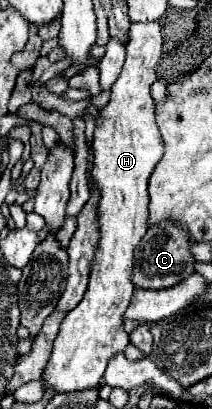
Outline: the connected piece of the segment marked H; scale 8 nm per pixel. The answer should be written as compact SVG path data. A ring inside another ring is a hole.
M153 20L153 22L145 22L145 24L143 24L143 22L131 24L131 28L129 28L129 44L127 44L127 60L125 60L125 64L123 64L123 70L121 70L119 80L111 86L111 100L109 100L109 104L101 110L101 116L99 116L99 120L97 120L95 140L93 140L93 164L91 164L89 174L91 174L93 186L99 190L99 202L97 202L99 244L97 244L97 250L95 250L95 256L93 256L93 262L91 262L89 286L87 286L87 292L85 292L83 300L63 318L61 330L59 330L55 342L53 342L53 352L51 352L49 364L47 364L47 368L43 370L43 376L41 376L43 382L45 382L45 386L53 386L55 392L75 392L75 390L95 388L95 386L99 384L99 380L101 380L101 376L103 376L103 372L105 372L105 368L107 368L107 360L109 360L115 352L125 350L125 346L129 344L129 334L127 334L125 328L123 328L123 314L125 314L125 310L127 310L127 306L129 306L129 302L131 302L131 298L133 298L133 292L135 292L135 284L131 282L131 278L133 278L133 252L135 252L135 246L141 242L141 238L143 238L145 232L147 232L147 218L149 218L149 210L147 210L147 206L149 206L147 184L149 184L151 172L155 170L155 164L157 164L157 162L161 160L161 156L163 156L163 138L161 138L159 128L157 128L157 122L155 122L155 100L151 98L151 92L149 92L151 84L157 80L155 68L157 68L157 64L159 64L159 60L161 60L161 54L163 54L163 22L161 22L161 20Z

